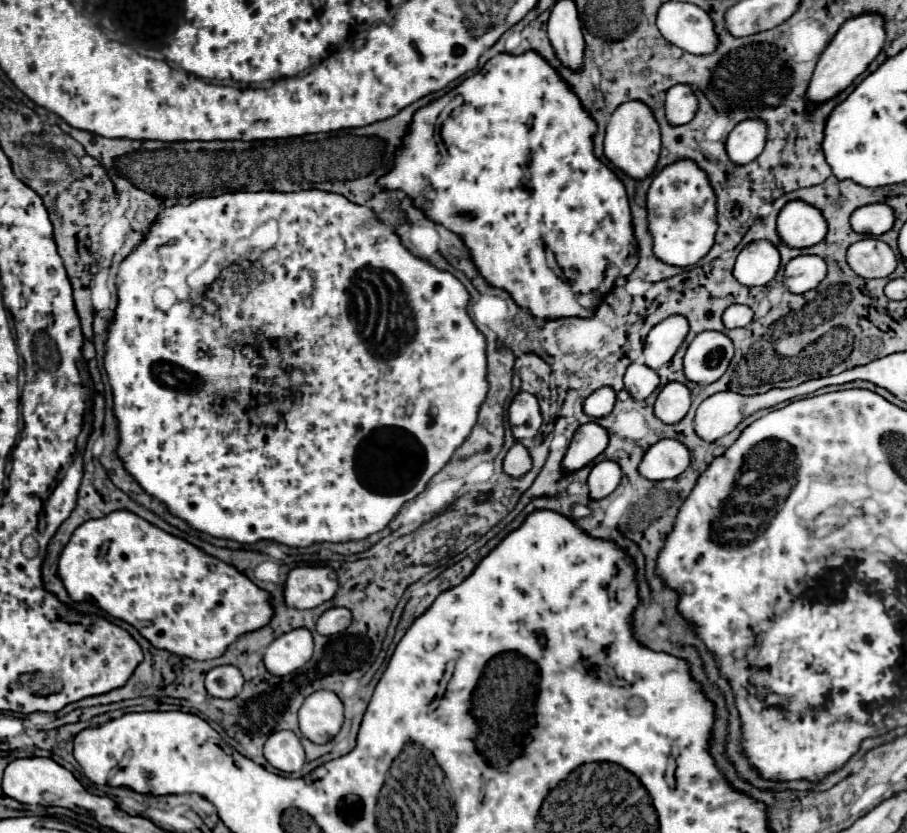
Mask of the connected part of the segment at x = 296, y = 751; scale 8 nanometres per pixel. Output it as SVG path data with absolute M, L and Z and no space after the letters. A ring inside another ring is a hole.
M274 732L264 744L264 758L282 772L298 772L304 764L304 748L300 738L290 732Z

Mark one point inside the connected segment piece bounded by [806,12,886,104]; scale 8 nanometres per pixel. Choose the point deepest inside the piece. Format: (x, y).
(860, 39)

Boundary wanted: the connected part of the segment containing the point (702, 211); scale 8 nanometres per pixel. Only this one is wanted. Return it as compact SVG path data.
M676 160L668 164L664 170L660 170L648 190L648 222L650 222L650 234L654 238L654 254L674 266L692 266L700 258L708 254L708 250L714 244L714 234L718 230L716 220L716 192L710 184L708 174L694 162L694 160Z

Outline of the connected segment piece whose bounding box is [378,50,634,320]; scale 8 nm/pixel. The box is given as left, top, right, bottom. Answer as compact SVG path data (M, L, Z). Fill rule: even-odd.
M534 50L524 54L502 52L490 58L480 72L468 76L458 88L414 112L402 146L394 152L394 166L378 178L378 186L386 192L418 192L422 180L430 178L434 222L464 242L470 260L488 286L506 290L518 308L528 308L532 316L542 320L590 318L592 312L586 312L576 302L576 294L596 292L610 264L624 268L630 258L630 244L634 242L626 186L594 154L596 128L596 120L584 110L570 84L562 80L546 58ZM456 96L462 96L464 102L454 108L440 128L446 158L438 158L438 146L434 142L436 118ZM544 244L549 244L558 266L566 274L566 284L574 292L572 296L564 294L562 280L546 266Z

